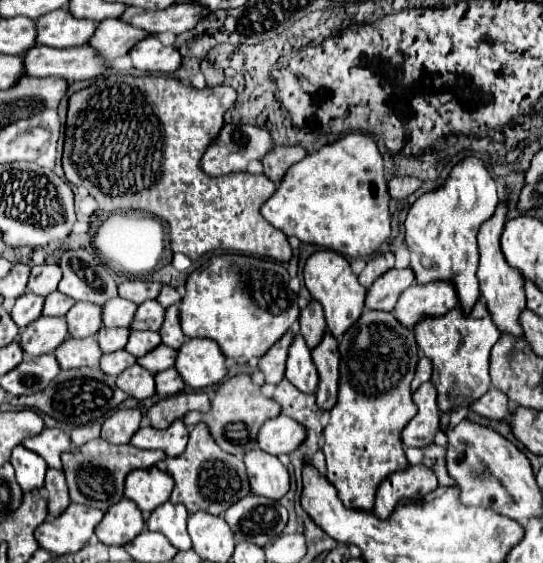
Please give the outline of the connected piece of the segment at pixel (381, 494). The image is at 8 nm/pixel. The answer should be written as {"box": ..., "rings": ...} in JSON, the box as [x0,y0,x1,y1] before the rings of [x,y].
{"box":[374,465,438,517],"rings":[[[408,465],[406,469],[388,475],[376,489],[374,513],[376,517],[388,517],[400,499],[422,499],[426,493],[438,487],[436,475],[426,465]]]}

